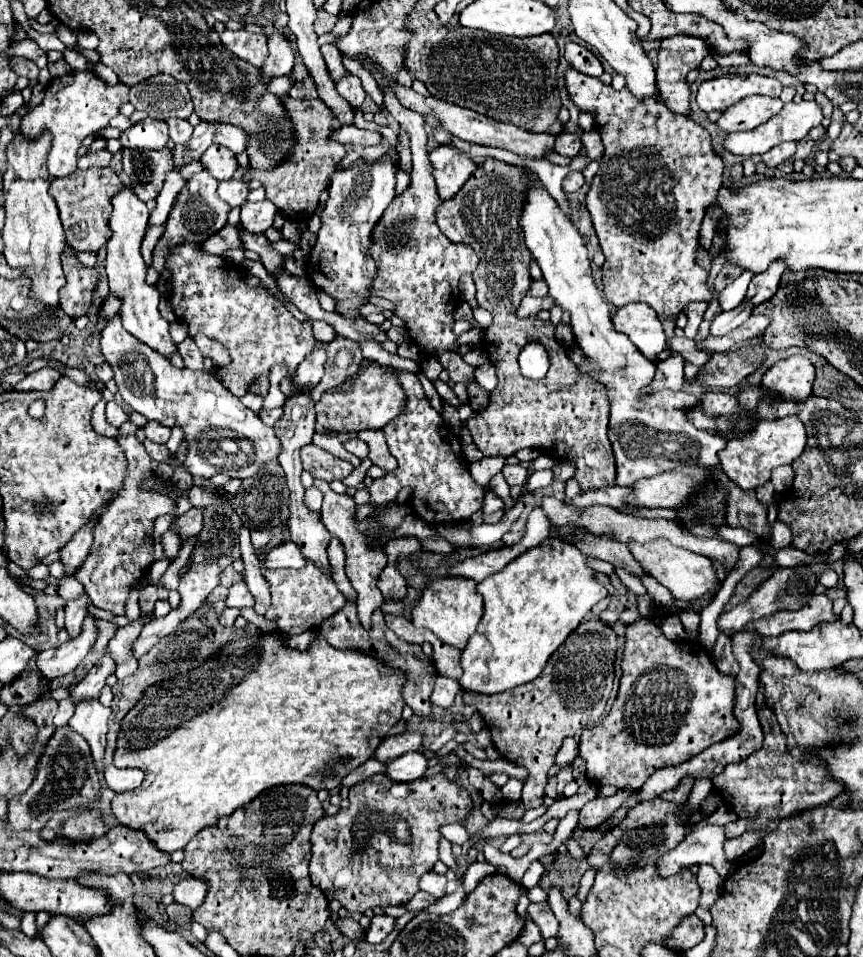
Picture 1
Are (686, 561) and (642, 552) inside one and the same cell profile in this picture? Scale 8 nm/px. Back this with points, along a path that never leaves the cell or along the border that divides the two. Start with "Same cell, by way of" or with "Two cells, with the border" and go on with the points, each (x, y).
Same cell, by way of (661, 564)

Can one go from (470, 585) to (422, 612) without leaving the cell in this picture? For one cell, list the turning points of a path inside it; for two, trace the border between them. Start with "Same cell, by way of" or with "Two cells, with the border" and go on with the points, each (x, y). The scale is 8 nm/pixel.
Same cell, by way of (457, 619)

